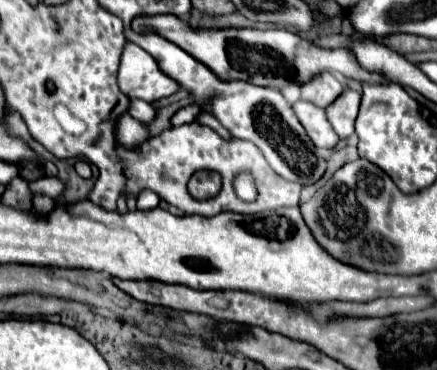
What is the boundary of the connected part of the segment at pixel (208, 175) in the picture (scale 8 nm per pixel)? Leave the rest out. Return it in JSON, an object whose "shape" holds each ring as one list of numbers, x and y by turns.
{"shape":[[199,170,191,176,189,180,189,192,191,196,195,196,197,200,203,198,211,198,215,194,219,194,221,190,221,176,217,172,209,172,209,170]]}

